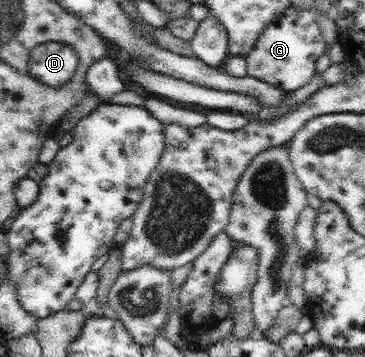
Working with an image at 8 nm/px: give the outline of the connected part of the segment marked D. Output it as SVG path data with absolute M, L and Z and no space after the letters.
M48 41L36 45L29 52L29 73L48 86L64 86L80 69L73 46Z

